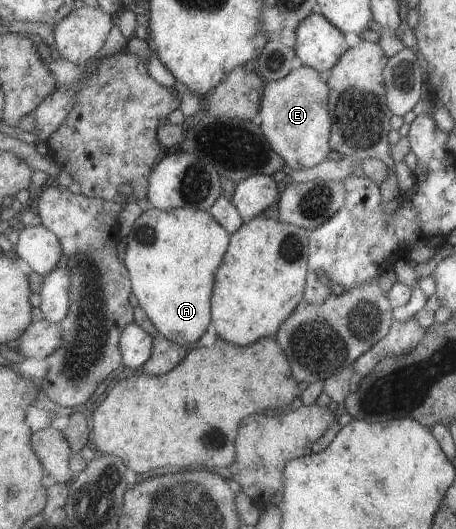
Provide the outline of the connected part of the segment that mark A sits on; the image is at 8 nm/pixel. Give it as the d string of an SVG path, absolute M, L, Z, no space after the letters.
M154 207L142 212L131 224L125 237L124 266L128 271L131 294L138 307L145 312L159 336L184 346L193 344L210 324L210 297L215 270L221 265L221 256L227 250L230 235L213 220L207 211L187 211L173 208L160 210Z

